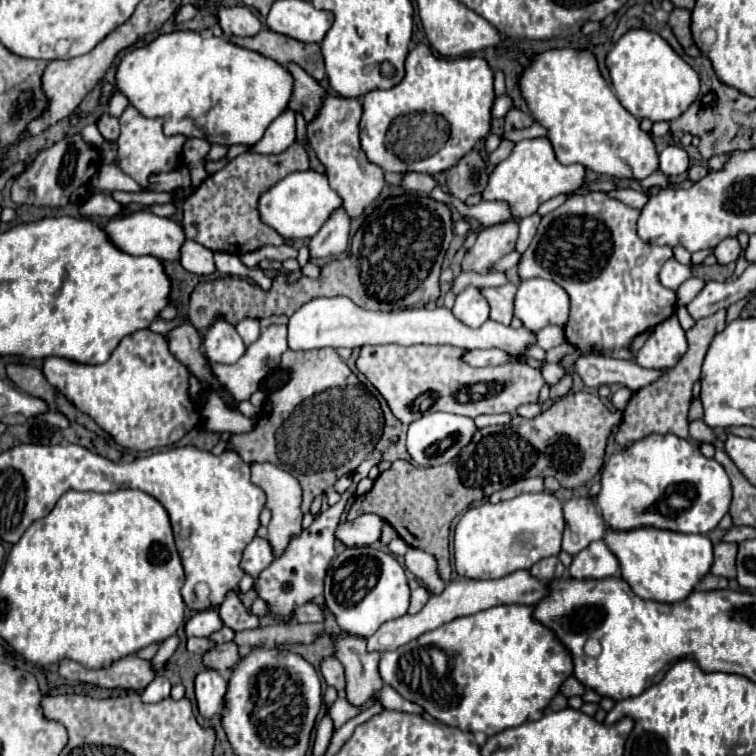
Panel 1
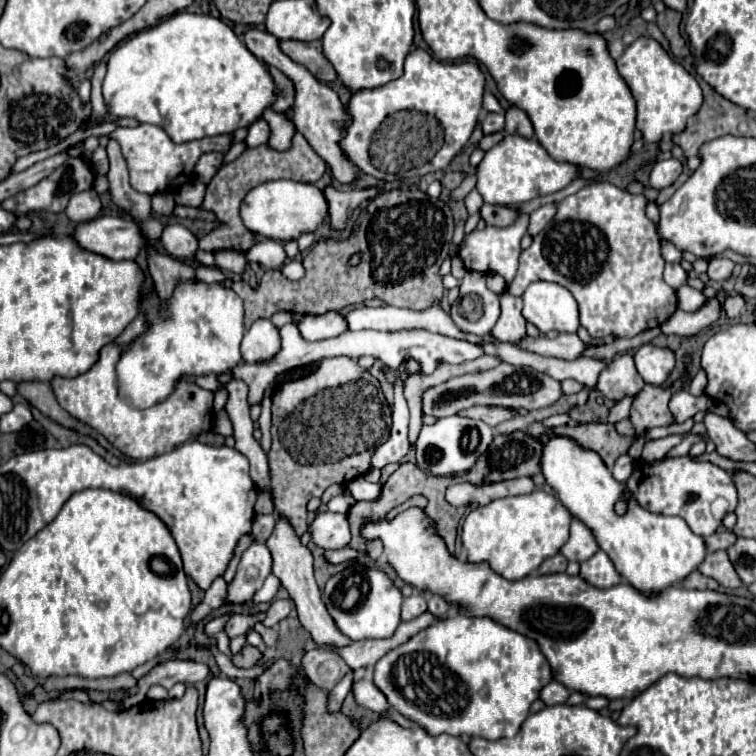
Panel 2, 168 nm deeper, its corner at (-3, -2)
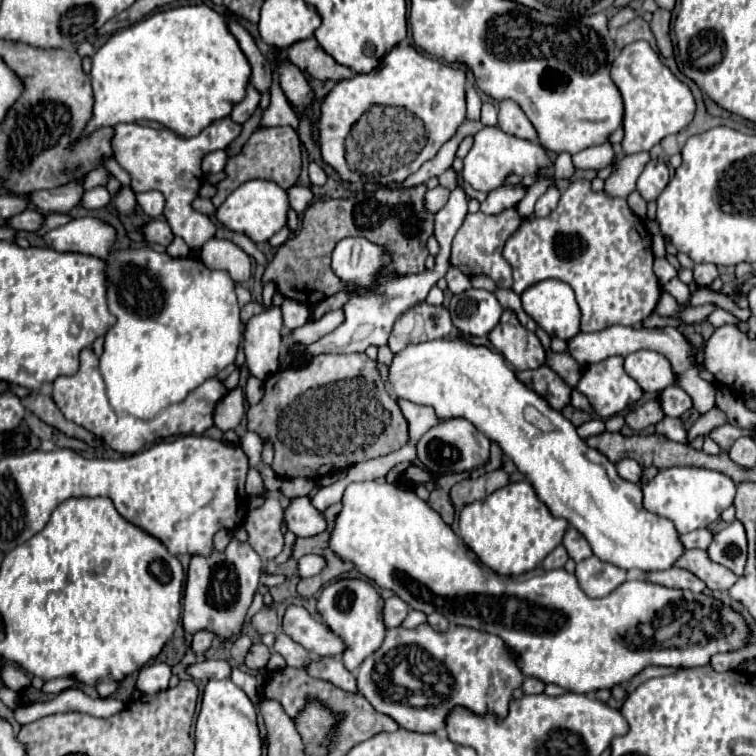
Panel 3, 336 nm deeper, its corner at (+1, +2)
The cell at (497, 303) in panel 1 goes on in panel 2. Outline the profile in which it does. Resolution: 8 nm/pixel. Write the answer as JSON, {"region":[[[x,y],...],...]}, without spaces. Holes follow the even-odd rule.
{"region":[[[511,293],[501,295],[501,315],[497,325],[493,327],[493,335],[499,341],[505,343],[517,343],[521,337],[525,337],[525,319],[521,315],[523,301],[521,297],[513,297]]]}

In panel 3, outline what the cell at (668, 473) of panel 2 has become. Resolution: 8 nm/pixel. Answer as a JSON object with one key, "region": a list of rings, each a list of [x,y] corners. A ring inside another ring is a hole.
{"region":[[[671,467],[659,471],[655,479],[643,485],[643,505],[647,511],[673,521],[677,533],[689,533],[717,521],[721,511],[731,507],[735,499],[735,483],[723,473],[697,467]]]}

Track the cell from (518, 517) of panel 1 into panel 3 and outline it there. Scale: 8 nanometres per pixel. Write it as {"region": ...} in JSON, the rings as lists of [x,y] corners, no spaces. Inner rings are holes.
{"region":[[[513,481],[489,497],[465,505],[459,515],[459,535],[483,565],[501,575],[521,575],[535,569],[563,539],[567,521],[549,513],[527,481]]]}

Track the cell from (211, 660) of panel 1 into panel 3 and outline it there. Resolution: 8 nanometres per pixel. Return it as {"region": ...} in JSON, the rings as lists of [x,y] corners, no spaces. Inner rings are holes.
{"region":[[[253,643],[247,659],[245,659],[245,665],[249,669],[263,669],[267,663],[269,663],[269,657],[271,657],[271,649],[263,643]]]}

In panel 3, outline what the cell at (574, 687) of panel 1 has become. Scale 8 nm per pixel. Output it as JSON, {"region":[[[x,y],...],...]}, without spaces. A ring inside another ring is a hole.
{"region":[[[527,677],[521,685],[521,691],[527,693],[527,695],[533,695],[533,693],[543,693],[545,685],[539,681],[539,679],[533,679],[533,677]]]}

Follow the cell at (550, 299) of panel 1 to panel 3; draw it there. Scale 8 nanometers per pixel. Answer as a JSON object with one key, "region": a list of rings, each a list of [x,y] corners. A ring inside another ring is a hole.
{"region":[[[545,279],[521,293],[523,309],[549,335],[559,339],[573,339],[581,327],[581,309],[575,301],[573,289],[557,279]]]}

